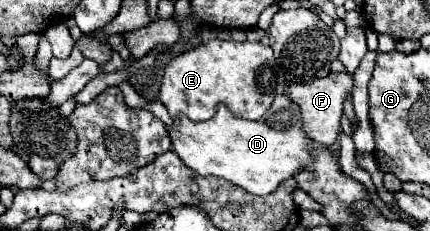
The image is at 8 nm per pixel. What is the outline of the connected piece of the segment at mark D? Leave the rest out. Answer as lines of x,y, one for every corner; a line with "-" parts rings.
279,95
259,121
233,117
225,105
219,105
217,115
205,123
187,119
189,117
177,117
173,125
167,127
177,157
197,175
223,177
225,181
245,189
251,195
265,197
273,193
281,181
293,177
307,163
311,163
311,139
301,127
299,107
291,103
287,95

